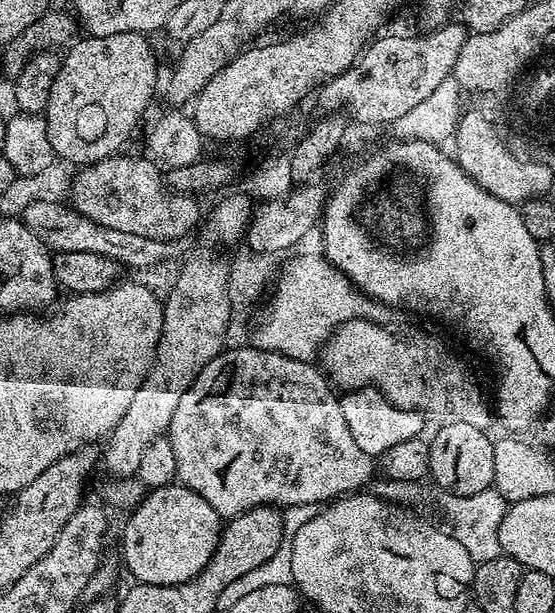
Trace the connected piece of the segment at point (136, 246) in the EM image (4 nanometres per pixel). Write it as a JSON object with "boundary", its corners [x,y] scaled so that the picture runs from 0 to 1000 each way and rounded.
{"boundary":[[[59,326],[40,344],[38,356],[56,374],[79,385],[85,403],[97,413],[144,409],[148,413],[186,414],[189,419],[213,426],[225,437],[229,434],[268,437],[292,424],[297,405],[301,405],[299,396],[292,392],[259,388],[250,382],[198,374],[182,364],[168,362],[115,328]]]}

